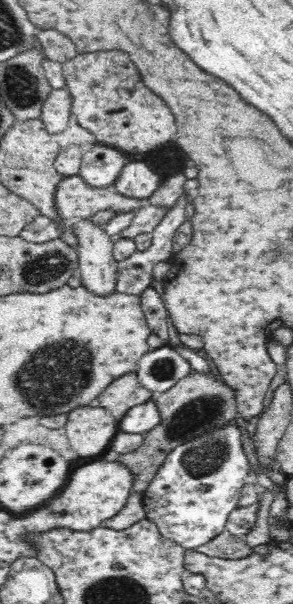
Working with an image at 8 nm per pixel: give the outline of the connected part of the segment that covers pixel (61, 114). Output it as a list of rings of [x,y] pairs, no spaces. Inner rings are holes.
[[[67,87],[52,89],[42,105],[41,120],[49,134],[58,136],[66,129],[72,113],[72,95]]]

